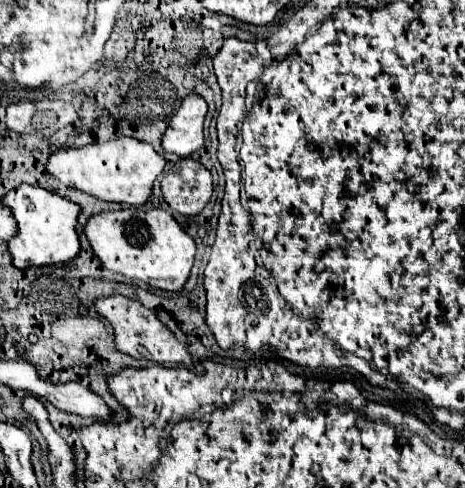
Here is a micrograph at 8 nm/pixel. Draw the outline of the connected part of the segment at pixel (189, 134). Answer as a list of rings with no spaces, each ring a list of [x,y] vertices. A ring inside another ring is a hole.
[[[188,94],[178,112],[172,116],[164,136],[162,136],[162,148],[166,152],[178,154],[180,158],[186,158],[200,150],[204,146],[204,132],[202,124],[208,112],[208,104],[198,94]]]

